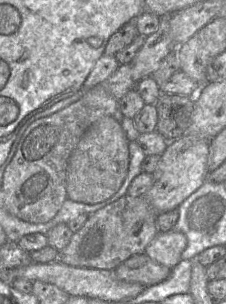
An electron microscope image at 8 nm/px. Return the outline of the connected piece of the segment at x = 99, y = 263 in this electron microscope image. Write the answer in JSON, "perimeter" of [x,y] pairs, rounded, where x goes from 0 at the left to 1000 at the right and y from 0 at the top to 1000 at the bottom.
{"perimeter":[[[558,638],[398,704],[301,806],[257,826],[252,859],[327,878],[504,888],[584,839],[642,832],[642,816],[708,766],[699,704],[637,645]]]}

